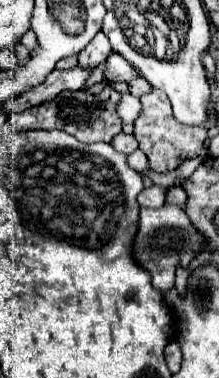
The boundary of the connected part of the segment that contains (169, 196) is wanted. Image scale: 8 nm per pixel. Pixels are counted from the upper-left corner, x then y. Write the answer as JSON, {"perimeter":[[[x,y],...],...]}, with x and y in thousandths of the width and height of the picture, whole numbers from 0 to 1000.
{"perimeter":[[[804,492],[804,497],[776,497],[776,503],[758,508],[758,540],[767,540],[767,545],[813,545],[813,550],[849,556],[858,519],[849,519],[840,497],[822,497],[822,492]]]}

